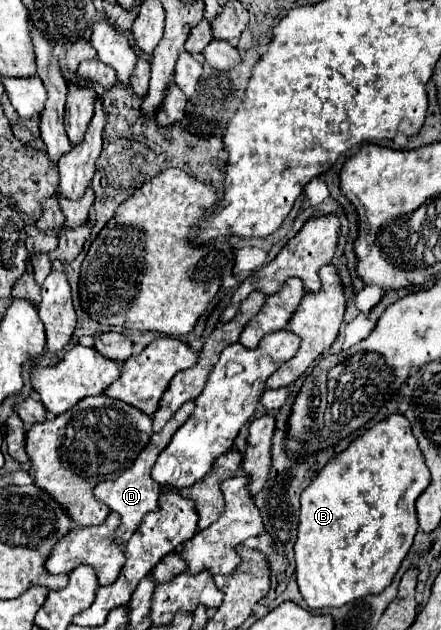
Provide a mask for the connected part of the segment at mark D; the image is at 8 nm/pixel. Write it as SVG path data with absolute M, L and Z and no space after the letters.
M194 401L184 403L184 405L172 415L172 419L164 425L164 429L162 429L160 433L152 435L152 439L148 441L148 447L144 447L144 451L136 457L136 463L134 463L128 471L124 471L124 475L120 475L116 481L102 481L102 483L98 483L98 487L94 489L94 497L100 499L100 501L104 501L104 505L106 505L110 511L116 511L116 513L120 515L120 527L118 527L116 533L114 533L114 541L116 541L118 545L124 545L124 543L130 539L130 535L136 531L136 527L142 523L142 517L144 517L148 511L154 511L154 509L158 507L160 485L152 481L150 469L152 469L152 465L156 463L158 455L164 451L164 447L170 443L170 439L172 439L172 435L176 433L176 429L188 419L188 415L192 413L192 409L194 409Z

